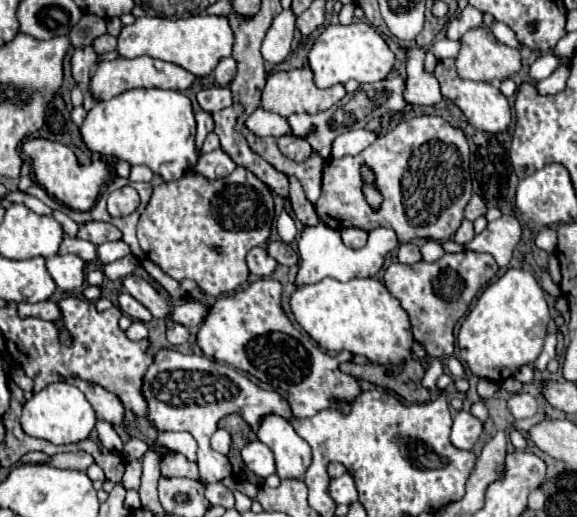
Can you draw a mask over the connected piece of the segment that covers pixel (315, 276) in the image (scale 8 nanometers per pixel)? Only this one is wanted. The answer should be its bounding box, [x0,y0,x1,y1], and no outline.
[295,223,399,287]

